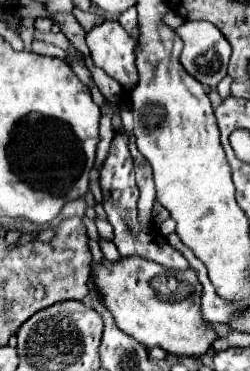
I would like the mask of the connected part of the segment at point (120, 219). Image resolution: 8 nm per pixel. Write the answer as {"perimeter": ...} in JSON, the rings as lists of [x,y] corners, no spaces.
{"perimeter":[[[126,133],[116,135],[112,139],[110,155],[108,155],[108,159],[102,167],[102,173],[100,173],[100,188],[103,194],[102,206],[108,215],[108,221],[114,227],[114,243],[116,243],[122,257],[140,255],[140,257],[144,257],[148,261],[156,261],[168,269],[186,269],[188,267],[188,261],[176,249],[172,249],[168,245],[166,237],[162,237],[156,229],[144,231],[142,227],[138,227],[136,201],[138,201],[140,191],[134,181],[134,167],[132,167],[132,157],[128,151],[128,135]]]}

